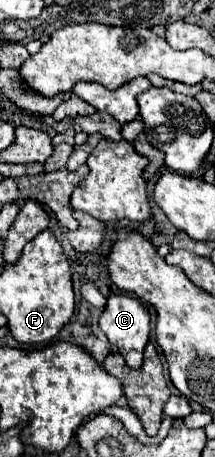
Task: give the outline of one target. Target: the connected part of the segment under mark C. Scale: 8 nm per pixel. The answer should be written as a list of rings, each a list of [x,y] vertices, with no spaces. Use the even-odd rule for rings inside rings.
[[[126,294],[110,296],[100,316],[100,328],[128,366],[142,366],[144,346],[150,338],[150,312],[138,298]]]

